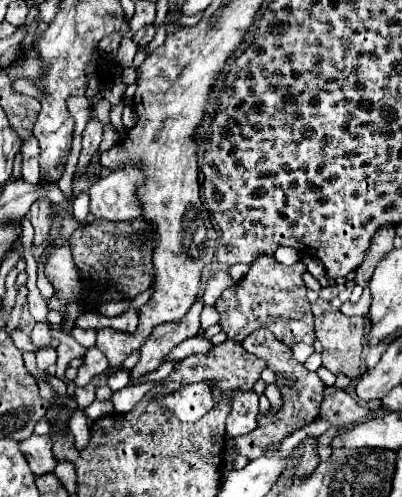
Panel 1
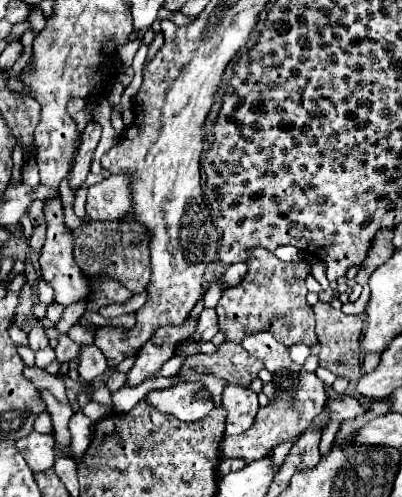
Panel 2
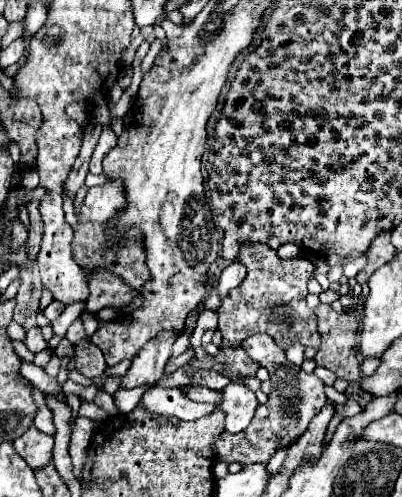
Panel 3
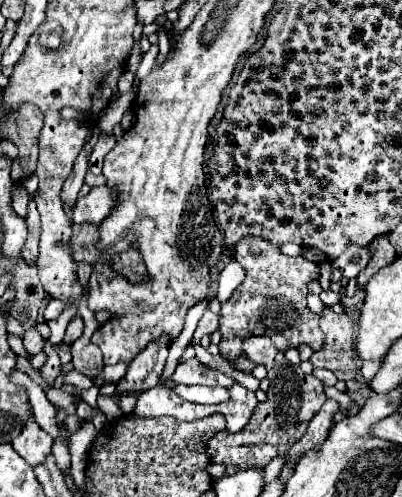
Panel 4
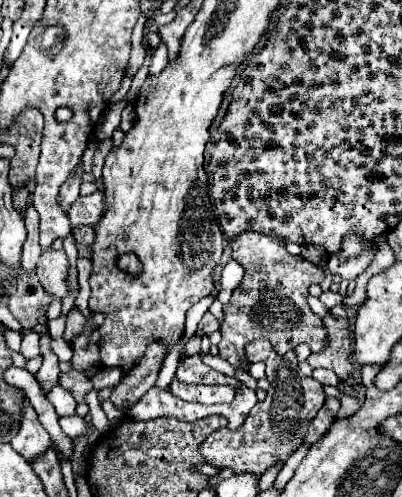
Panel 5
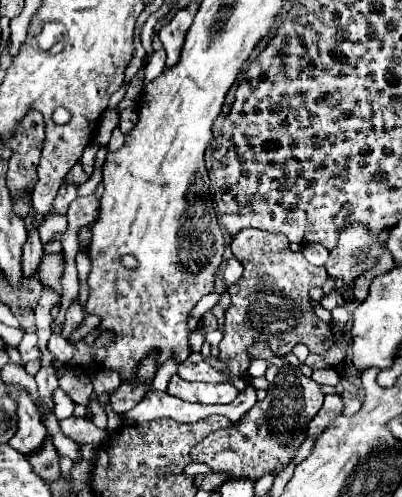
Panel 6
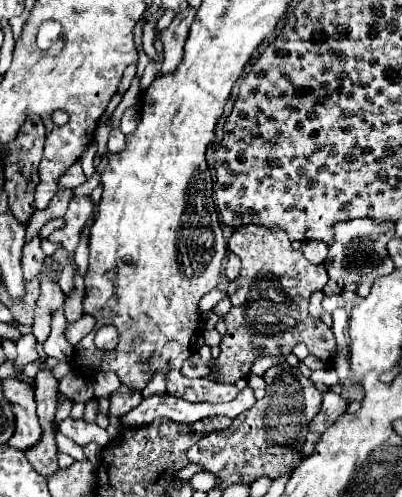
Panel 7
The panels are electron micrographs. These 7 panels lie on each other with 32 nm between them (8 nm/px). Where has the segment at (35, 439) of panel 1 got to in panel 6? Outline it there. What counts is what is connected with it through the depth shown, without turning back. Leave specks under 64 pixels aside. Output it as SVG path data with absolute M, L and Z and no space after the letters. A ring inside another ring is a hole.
M8 384L8 394L18 400L18 416L20 416L20 424L18 424L18 432L16 436L10 440L10 446L14 450L18 450L24 456L30 456L34 452L38 452L46 440L48 440L48 432L44 428L44 424L40 422L38 410L34 406L34 402L30 400L30 394L26 390L22 390L16 384Z

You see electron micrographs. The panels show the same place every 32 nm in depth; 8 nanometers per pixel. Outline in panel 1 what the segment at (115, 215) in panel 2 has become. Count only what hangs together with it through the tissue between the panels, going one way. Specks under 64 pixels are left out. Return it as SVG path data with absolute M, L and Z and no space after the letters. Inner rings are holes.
M136 166L110 172L90 188L90 212L106 220L134 220L142 216L142 204L136 198L144 174Z

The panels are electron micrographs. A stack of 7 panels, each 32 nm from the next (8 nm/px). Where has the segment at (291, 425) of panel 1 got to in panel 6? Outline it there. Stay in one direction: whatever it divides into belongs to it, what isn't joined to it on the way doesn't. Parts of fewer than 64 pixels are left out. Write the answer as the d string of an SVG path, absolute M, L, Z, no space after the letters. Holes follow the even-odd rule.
M254 342L248 348L248 354L252 356L252 360L262 358L268 362L266 380L270 382L270 386L266 398L262 402L256 402L236 428L216 430L192 450L192 458L196 462L204 462L214 472L230 474L232 478L260 478L268 472L280 472L294 456L298 446L306 440L308 420L316 416L324 402L320 384L316 384L312 378L306 378L298 366L292 366L284 358L276 356L266 342Z

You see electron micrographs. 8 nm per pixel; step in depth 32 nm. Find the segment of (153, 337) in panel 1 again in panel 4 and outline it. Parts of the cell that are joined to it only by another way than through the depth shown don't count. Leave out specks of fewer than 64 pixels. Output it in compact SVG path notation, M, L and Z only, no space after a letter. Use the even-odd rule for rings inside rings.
M160 336L148 342L146 348L130 362L130 368L126 376L118 382L118 392L112 396L112 400L118 402L120 392L130 392L130 390L144 392L156 386L160 382L160 376L168 358L170 344L172 344L170 336Z

